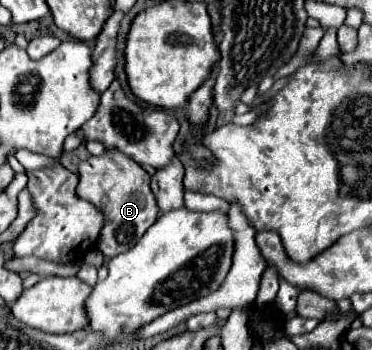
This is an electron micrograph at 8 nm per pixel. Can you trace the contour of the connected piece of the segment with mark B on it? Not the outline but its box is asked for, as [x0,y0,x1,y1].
[76,149,158,257]

